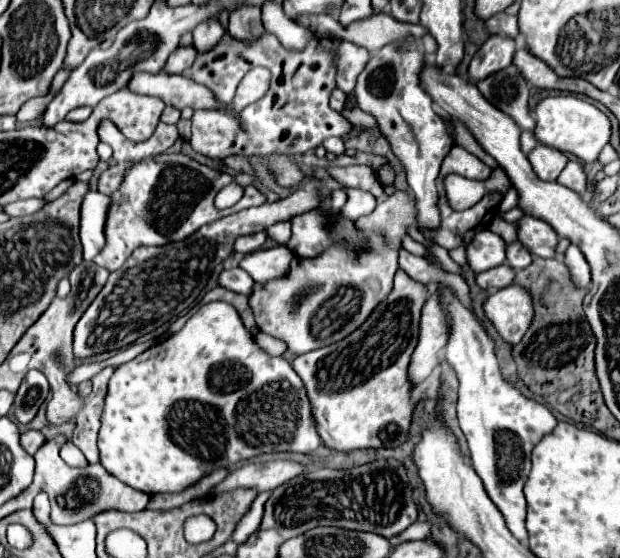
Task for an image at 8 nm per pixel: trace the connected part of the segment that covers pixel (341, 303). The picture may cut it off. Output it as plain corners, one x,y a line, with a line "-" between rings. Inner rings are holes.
396,191
392,197
380,201
370,215
356,221
356,227
368,235
368,251
352,253
352,249
330,247
316,259
292,259
284,277
276,277
262,283
254,283
248,303
252,307
256,325
260,331
286,343
288,351
302,355
320,347
338,343
356,331
368,315
390,295
392,279
398,271
400,239
406,235
406,227
414,223
416,207
410,193
-
306,287
310,295
296,301
296,291
-
296,303
296,311
292,305

